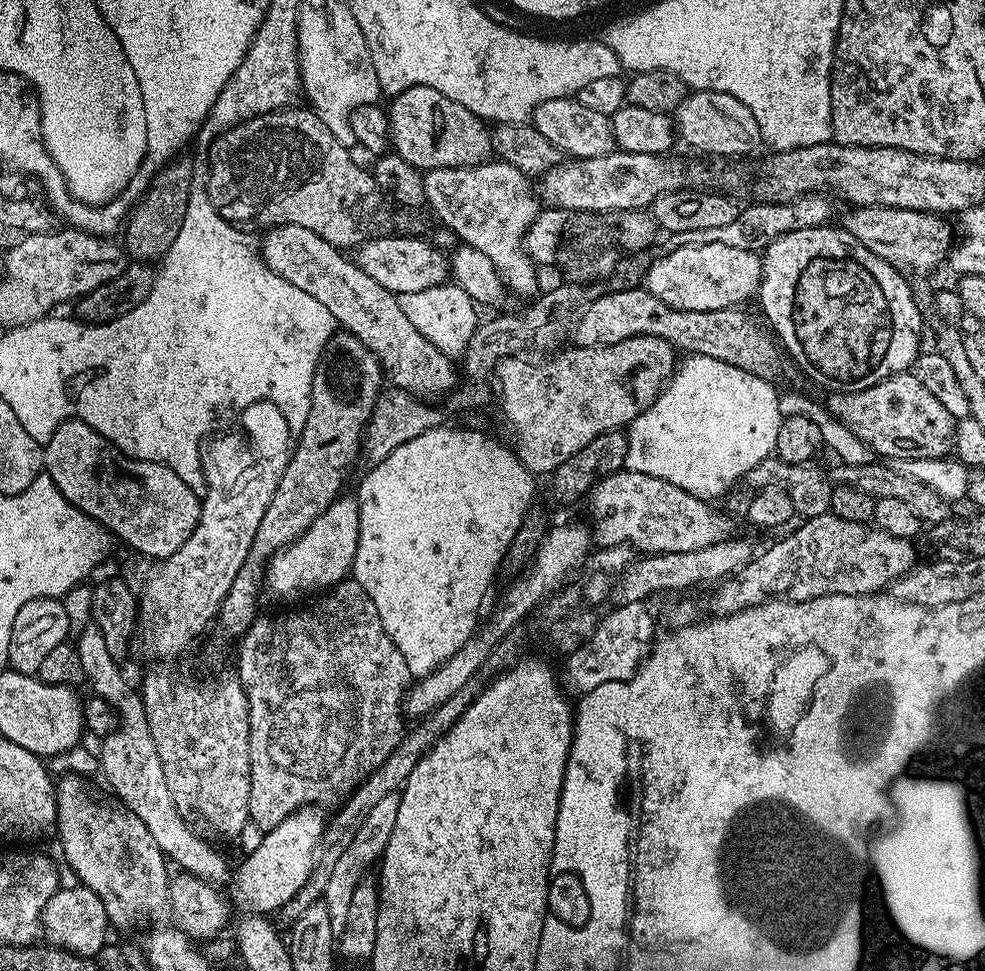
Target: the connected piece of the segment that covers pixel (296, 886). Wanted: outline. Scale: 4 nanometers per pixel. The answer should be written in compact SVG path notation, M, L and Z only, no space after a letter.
M316 806L299 808L297 812L290 813L278 826L267 829L261 838L261 845L258 850L245 855L240 864L240 873L236 872L232 888L232 896L241 904L245 913L276 914L283 908L286 902L290 902L306 886L306 882L312 873L312 867L316 865L318 849L324 839L324 827L326 816L323 816L321 809Z

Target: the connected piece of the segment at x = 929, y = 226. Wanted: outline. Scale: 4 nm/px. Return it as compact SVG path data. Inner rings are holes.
M853 207L842 220L843 228L862 246L866 246L875 256L882 257L887 264L901 266L909 264L918 272L932 272L941 263L953 247L954 236L948 229L947 219L930 212L915 212L905 208L857 208Z

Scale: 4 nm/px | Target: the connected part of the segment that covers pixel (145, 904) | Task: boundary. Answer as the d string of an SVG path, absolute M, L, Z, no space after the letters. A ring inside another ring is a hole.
M64 775L55 781L55 835L60 836L60 848L64 851L62 860L74 870L77 881L92 890L105 904L108 922L113 929L132 928L142 923L151 912L168 904L169 865L146 826L123 807L107 808L104 804L96 804L95 798L88 793L87 782L83 775Z

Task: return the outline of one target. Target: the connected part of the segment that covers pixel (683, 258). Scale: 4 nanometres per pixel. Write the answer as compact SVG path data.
M718 242L701 244L684 244L665 256L660 256L648 268L647 289L664 304L678 310L722 310L723 308L735 308L743 305L743 300L748 300L757 295L760 290L760 274L762 260L757 253L746 250L734 250L734 246L721 246Z

